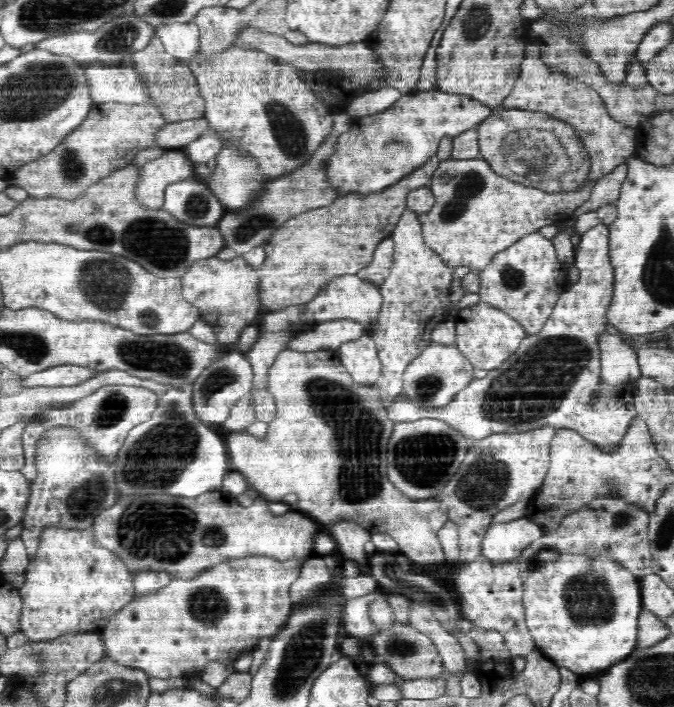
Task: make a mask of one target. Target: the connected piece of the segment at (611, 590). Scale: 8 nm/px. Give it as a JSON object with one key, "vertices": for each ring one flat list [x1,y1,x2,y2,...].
{"vertices":[[560,554,558,560,554,562,542,562,540,566,536,566,528,578,524,578,523,582,523,610,525,611,525,619,531,638,534,639,536,649,539,650,546,658,550,659,558,667,568,668,568,671,578,675,600,674,600,670,607,670,610,666,623,661,637,648,638,638,638,620,641,614,640,610,644,610,641,599,641,585,638,576,628,571,626,567,622,567,614,558,606,555,597,555,588,557,586,554]]}

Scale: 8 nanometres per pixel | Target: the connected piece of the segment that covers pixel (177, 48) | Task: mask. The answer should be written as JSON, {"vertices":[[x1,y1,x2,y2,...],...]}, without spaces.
{"vertices":[[194,22,160,25,155,30,155,35,162,41,166,52,188,64,200,50,199,28]]}

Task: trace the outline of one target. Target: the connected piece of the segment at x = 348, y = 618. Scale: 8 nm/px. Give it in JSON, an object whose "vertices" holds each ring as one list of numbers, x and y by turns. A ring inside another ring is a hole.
{"vertices":[[379,588,370,594,366,594,366,596,358,596,357,599,350,600,343,613,343,634,369,641,372,634,376,632,368,612,369,604,376,597,384,597,387,600,387,596,388,592]]}

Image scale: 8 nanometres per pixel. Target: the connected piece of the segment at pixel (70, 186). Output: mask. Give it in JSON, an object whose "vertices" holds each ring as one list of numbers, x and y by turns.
{"vertices":[[95,103,89,116,76,130,65,136,54,150,24,164,12,174,10,182,23,188,32,198,55,196,63,200,78,200,92,184,98,184,112,172,131,166,140,150,156,147,155,132,166,125,165,118,154,106]]}

